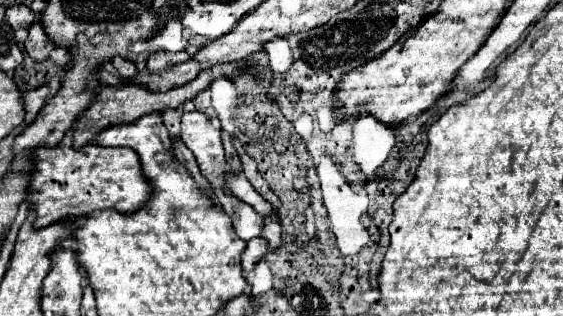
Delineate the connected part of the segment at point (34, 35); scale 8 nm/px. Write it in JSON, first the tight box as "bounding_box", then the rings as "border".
{"bounding_box":[25,21,55,61],"border":[[[35,21],[29,27],[29,37],[25,39],[25,51],[35,59],[35,61],[45,61],[51,53],[55,43],[47,37],[41,21]]]}

